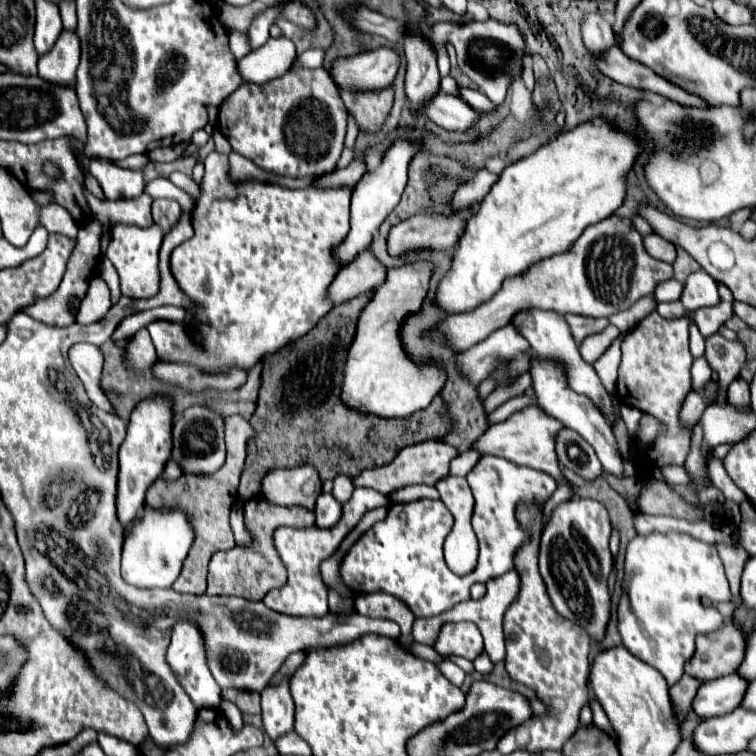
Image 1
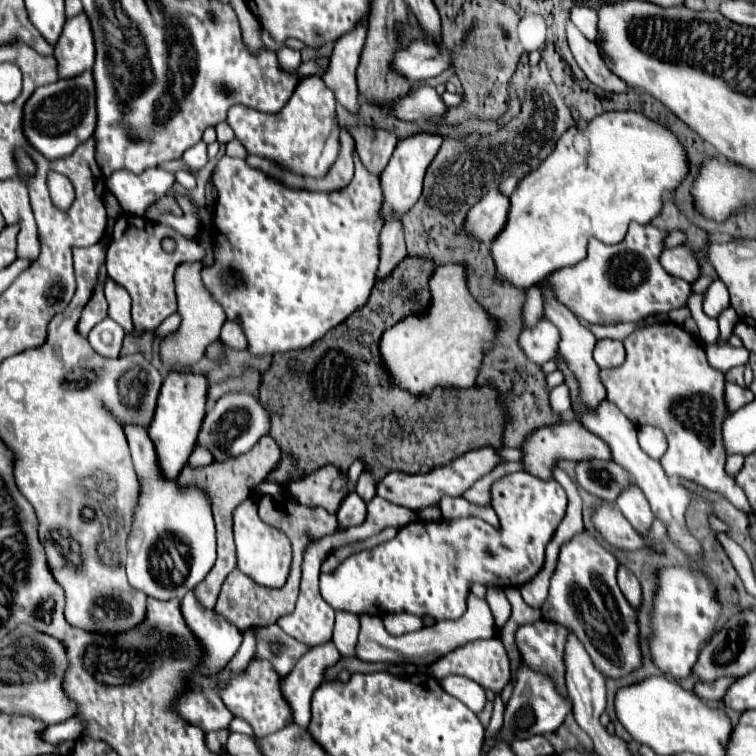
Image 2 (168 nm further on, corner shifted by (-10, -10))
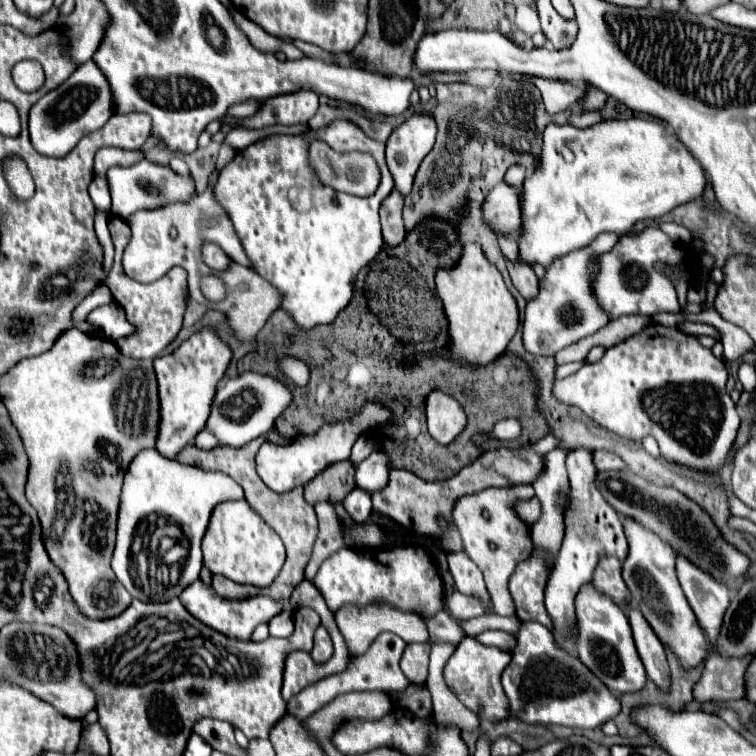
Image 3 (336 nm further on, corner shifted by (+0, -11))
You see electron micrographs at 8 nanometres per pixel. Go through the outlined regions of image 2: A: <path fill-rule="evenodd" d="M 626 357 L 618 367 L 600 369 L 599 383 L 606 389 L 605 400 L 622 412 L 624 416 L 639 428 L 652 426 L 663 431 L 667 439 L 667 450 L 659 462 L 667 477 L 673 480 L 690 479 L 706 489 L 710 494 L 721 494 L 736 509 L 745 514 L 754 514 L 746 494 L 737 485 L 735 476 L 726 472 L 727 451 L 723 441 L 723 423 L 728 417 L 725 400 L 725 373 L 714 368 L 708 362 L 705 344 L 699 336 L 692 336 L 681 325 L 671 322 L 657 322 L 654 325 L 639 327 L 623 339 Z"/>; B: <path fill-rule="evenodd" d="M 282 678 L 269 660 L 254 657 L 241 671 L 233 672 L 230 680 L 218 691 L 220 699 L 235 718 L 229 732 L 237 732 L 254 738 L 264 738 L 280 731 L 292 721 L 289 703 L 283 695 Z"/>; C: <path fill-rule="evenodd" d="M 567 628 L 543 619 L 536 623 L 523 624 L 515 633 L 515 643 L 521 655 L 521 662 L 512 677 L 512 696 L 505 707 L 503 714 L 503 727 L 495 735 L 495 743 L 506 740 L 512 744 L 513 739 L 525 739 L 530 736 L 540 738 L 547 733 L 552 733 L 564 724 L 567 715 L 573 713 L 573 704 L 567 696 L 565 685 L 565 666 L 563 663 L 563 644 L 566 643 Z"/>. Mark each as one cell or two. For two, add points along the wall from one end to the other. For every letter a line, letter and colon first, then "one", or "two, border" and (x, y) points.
A: one
B: two, border (235, 717), (239, 716), (242, 718), (253, 730), (254, 736)
C: two, border (521, 660), (535, 670), (548, 673), (554, 680), (556, 688), (566, 696)

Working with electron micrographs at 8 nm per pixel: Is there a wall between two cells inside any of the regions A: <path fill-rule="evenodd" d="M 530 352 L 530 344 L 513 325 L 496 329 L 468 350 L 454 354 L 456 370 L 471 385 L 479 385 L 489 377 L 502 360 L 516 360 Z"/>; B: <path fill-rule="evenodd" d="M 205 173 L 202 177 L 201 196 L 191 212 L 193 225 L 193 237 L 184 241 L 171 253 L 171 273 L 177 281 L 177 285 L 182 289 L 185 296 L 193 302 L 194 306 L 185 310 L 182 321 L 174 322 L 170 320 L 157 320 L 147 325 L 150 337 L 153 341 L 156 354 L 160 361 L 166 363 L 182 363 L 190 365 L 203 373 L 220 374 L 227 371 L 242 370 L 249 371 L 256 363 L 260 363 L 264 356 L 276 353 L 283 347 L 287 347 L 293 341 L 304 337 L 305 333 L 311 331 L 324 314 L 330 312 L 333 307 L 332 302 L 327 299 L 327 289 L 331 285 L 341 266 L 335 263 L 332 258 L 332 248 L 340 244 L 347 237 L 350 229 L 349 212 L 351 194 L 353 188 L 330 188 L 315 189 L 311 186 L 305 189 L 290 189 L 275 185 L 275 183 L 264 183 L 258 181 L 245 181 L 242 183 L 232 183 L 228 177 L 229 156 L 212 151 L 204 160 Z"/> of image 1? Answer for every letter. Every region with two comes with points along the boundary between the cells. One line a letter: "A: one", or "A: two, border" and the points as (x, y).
A: one
B: one

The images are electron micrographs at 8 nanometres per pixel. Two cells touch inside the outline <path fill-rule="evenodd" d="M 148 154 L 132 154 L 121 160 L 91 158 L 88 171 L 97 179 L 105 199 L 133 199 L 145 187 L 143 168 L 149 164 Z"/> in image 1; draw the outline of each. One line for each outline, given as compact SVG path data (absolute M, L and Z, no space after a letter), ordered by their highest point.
M132 154L131 156L125 157L124 159L121 160L112 160L105 158L107 162L113 163L114 165L127 168L127 169L138 169L138 170L143 170L143 168L149 164L151 161L150 158L148 157L148 154Z
M91 158L87 172L97 179L107 200L138 198L144 192L143 170L127 169L104 159Z

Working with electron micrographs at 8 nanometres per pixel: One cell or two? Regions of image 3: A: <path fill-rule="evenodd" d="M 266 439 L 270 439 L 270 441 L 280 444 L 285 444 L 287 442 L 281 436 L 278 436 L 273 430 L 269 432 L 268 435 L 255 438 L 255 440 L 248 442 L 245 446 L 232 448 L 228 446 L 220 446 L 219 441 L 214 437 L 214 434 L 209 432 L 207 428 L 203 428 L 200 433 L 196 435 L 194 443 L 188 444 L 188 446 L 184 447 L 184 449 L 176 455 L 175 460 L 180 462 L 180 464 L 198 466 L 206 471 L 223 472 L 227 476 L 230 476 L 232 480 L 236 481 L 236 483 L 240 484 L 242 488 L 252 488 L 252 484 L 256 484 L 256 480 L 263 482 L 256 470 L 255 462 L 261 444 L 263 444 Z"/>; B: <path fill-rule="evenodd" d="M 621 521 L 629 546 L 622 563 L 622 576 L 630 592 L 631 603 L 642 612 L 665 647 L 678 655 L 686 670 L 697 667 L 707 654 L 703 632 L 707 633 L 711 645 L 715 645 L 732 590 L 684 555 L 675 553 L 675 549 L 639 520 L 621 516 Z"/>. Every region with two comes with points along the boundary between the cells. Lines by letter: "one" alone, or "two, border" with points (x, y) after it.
A: two, border (192, 444), (205, 450), (212, 449), (218, 445)
B: two, border (675, 553), (674, 570), (679, 586), (698, 625), (704, 631)

